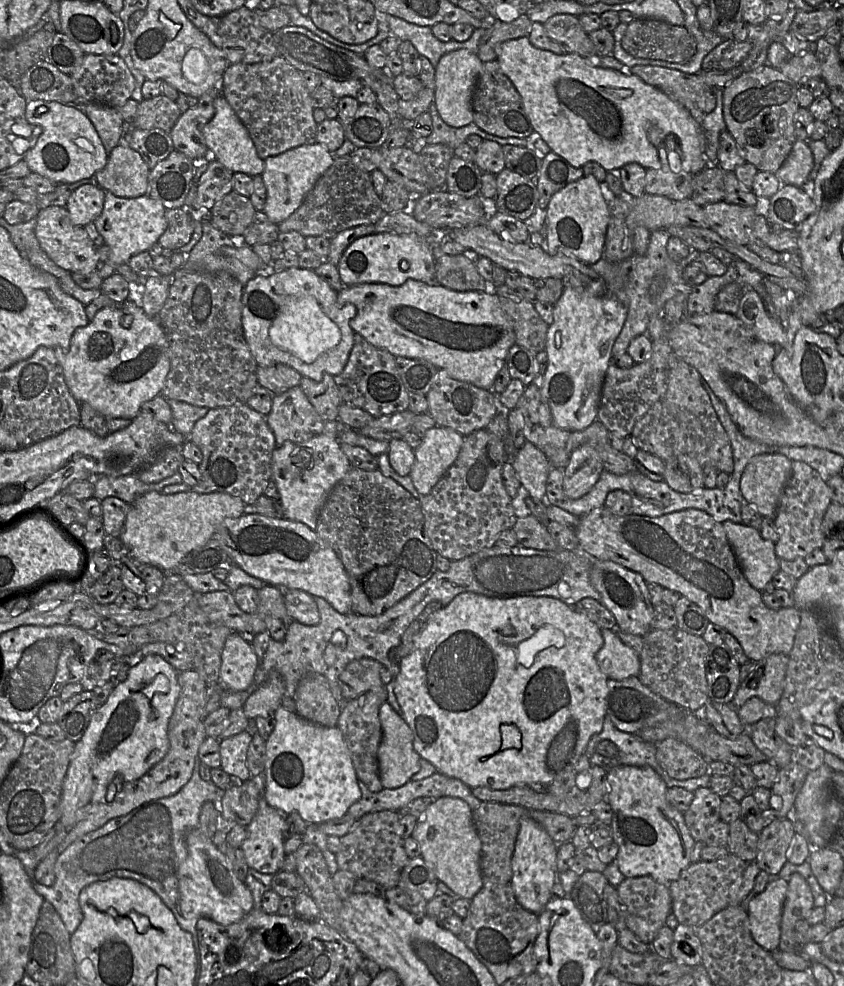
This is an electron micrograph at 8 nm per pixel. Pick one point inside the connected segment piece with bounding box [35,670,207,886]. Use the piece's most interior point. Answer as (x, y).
(186, 731)

